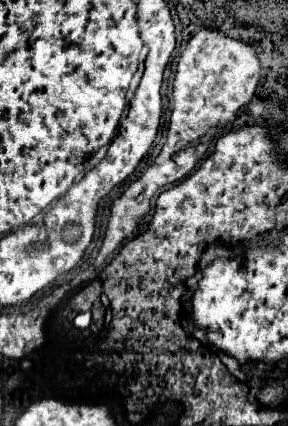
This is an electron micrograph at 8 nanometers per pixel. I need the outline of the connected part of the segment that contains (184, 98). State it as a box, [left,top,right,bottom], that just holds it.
[86,30,260,280]

